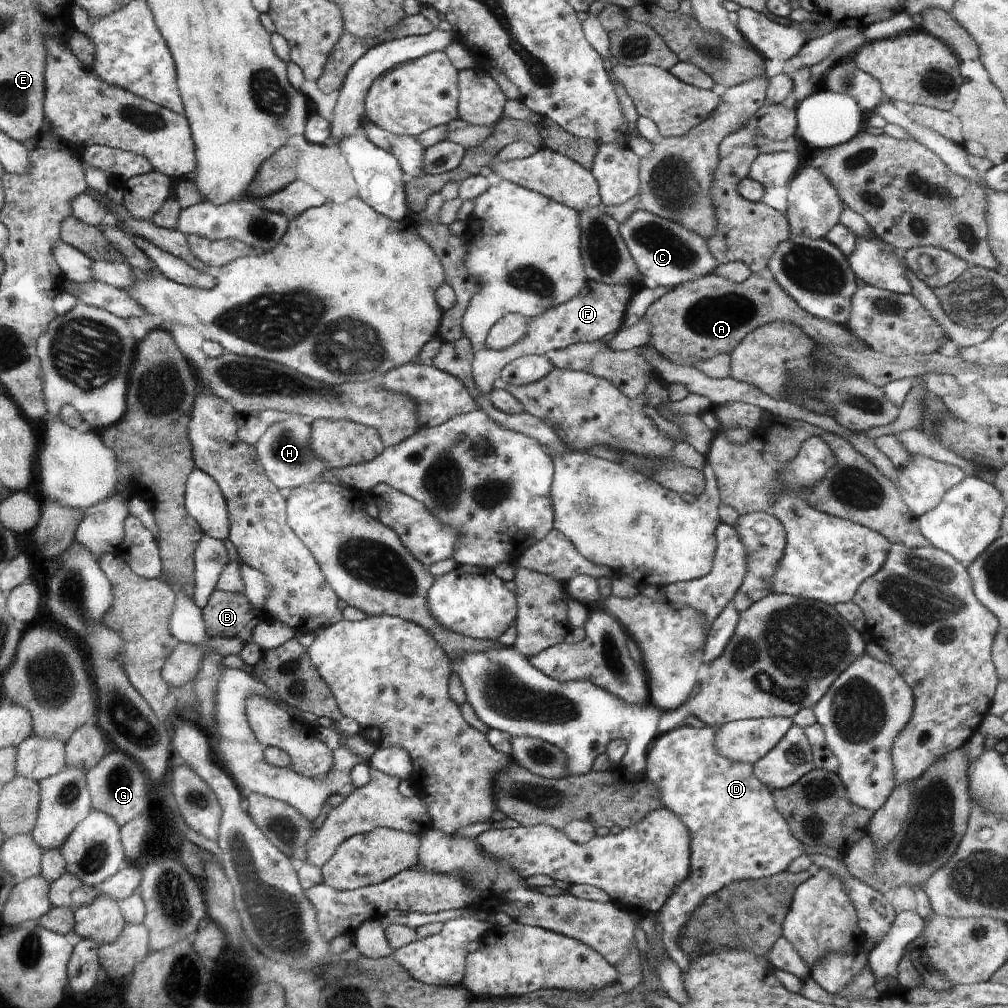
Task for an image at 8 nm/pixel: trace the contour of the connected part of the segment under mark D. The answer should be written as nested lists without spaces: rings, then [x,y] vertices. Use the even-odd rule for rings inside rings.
[[[682,726],[657,735],[649,746],[645,759],[644,774],[654,786],[658,786],[660,802],[662,802],[661,808],[674,812],[690,832],[690,874],[680,886],[676,886],[672,896],[664,902],[658,912],[662,943],[681,972],[686,972],[690,968],[691,960],[680,948],[680,932],[688,924],[690,914],[698,908],[698,904],[706,896],[722,890],[724,886],[736,880],[755,881],[787,871],[792,860],[806,854],[826,854],[830,858],[842,859],[838,850],[834,850],[830,846],[804,846],[800,840],[794,838],[786,820],[775,809],[773,792],[754,776],[753,765],[732,762],[716,750],[714,736],[716,736],[718,728],[720,726],[704,728]]]

